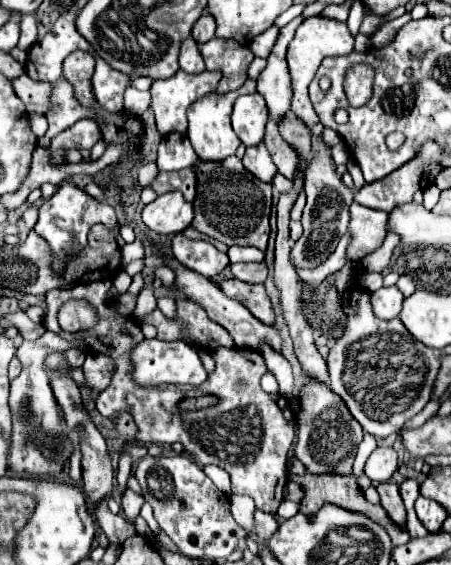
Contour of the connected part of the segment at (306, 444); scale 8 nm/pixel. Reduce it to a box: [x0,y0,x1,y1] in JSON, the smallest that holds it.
[294,378,362,474]

